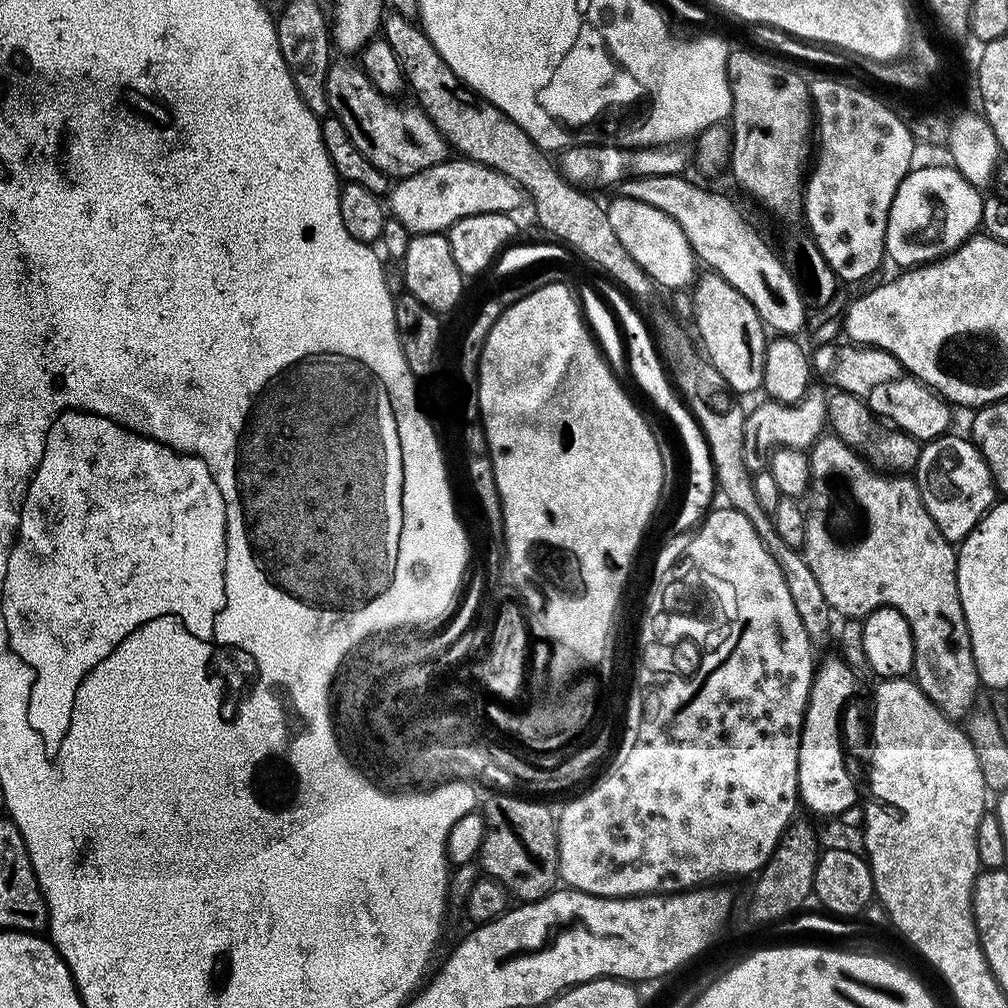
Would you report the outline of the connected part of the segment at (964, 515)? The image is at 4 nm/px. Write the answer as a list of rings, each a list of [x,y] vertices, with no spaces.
[[[945,434],[935,440],[927,441],[920,449],[920,457],[914,469],[914,479],[922,494],[922,502],[934,518],[934,526],[942,530],[954,546],[965,540],[978,526],[978,522],[997,499],[996,483],[971,439]]]

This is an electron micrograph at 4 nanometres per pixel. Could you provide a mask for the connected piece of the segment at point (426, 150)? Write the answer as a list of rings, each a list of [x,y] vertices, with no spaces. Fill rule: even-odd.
[[[340,58],[333,62],[326,74],[324,85],[328,111],[338,118],[338,122],[342,122],[342,126],[346,126],[346,134],[350,134],[350,142],[354,142],[354,146],[358,146],[358,150],[362,150],[362,154],[370,158],[374,166],[378,166],[378,170],[382,170],[389,178],[403,178],[418,174],[430,166],[441,164],[442,161],[449,159],[450,149],[444,141],[444,135],[437,130],[434,122],[430,122],[428,115],[419,106],[403,108],[402,105],[395,104],[398,102],[393,97],[384,96],[372,85],[362,67],[347,64],[344,60],[347,59]]]

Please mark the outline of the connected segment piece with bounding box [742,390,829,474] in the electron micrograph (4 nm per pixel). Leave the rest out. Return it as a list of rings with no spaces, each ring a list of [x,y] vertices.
[[[810,390],[796,404],[780,404],[776,400],[765,399],[756,409],[745,415],[745,449],[742,458],[748,471],[755,474],[761,471],[760,452],[772,452],[786,448],[811,449],[820,439],[829,423],[827,414],[828,396]]]

